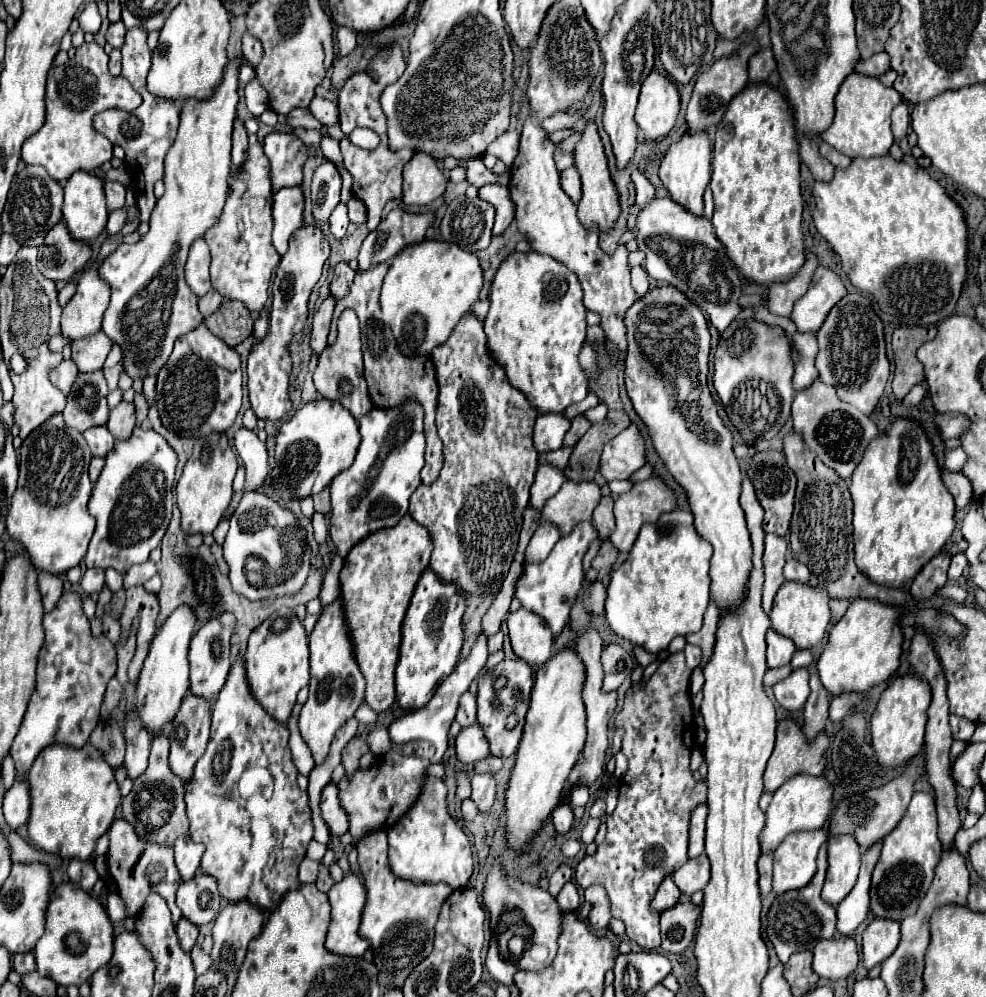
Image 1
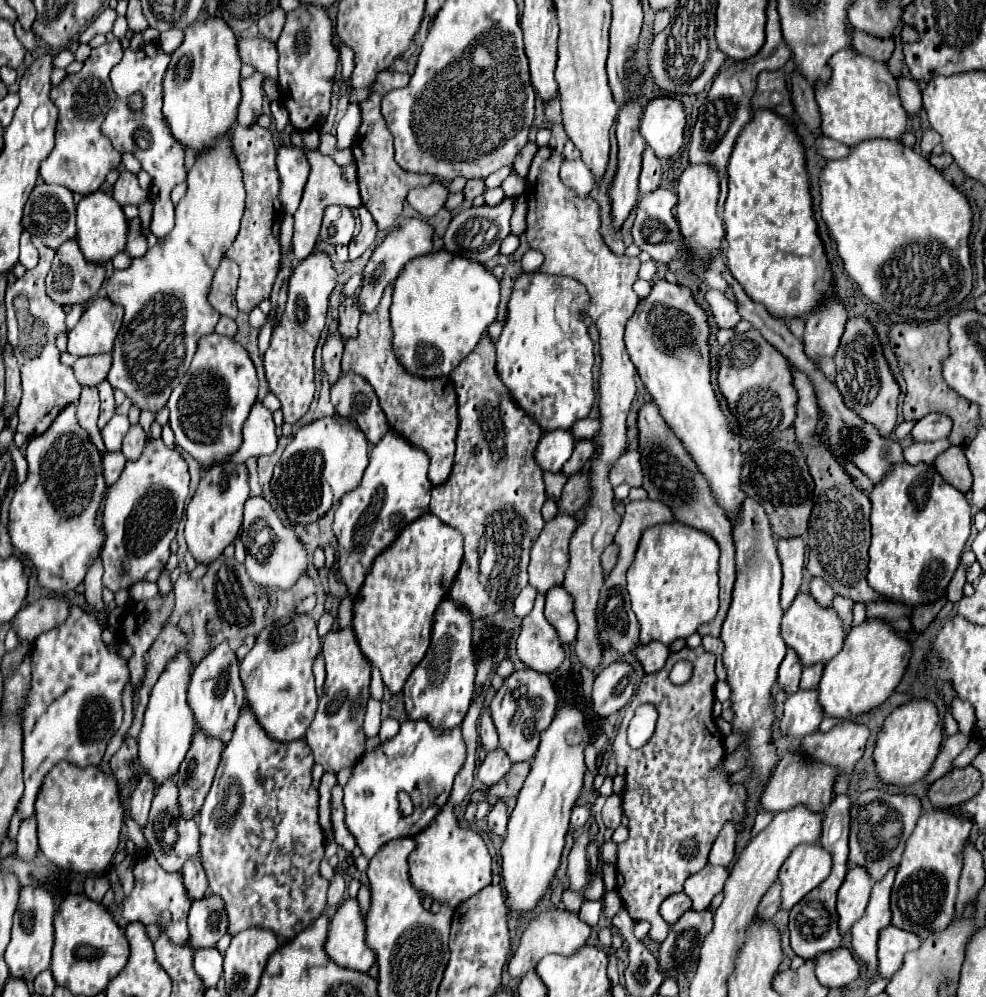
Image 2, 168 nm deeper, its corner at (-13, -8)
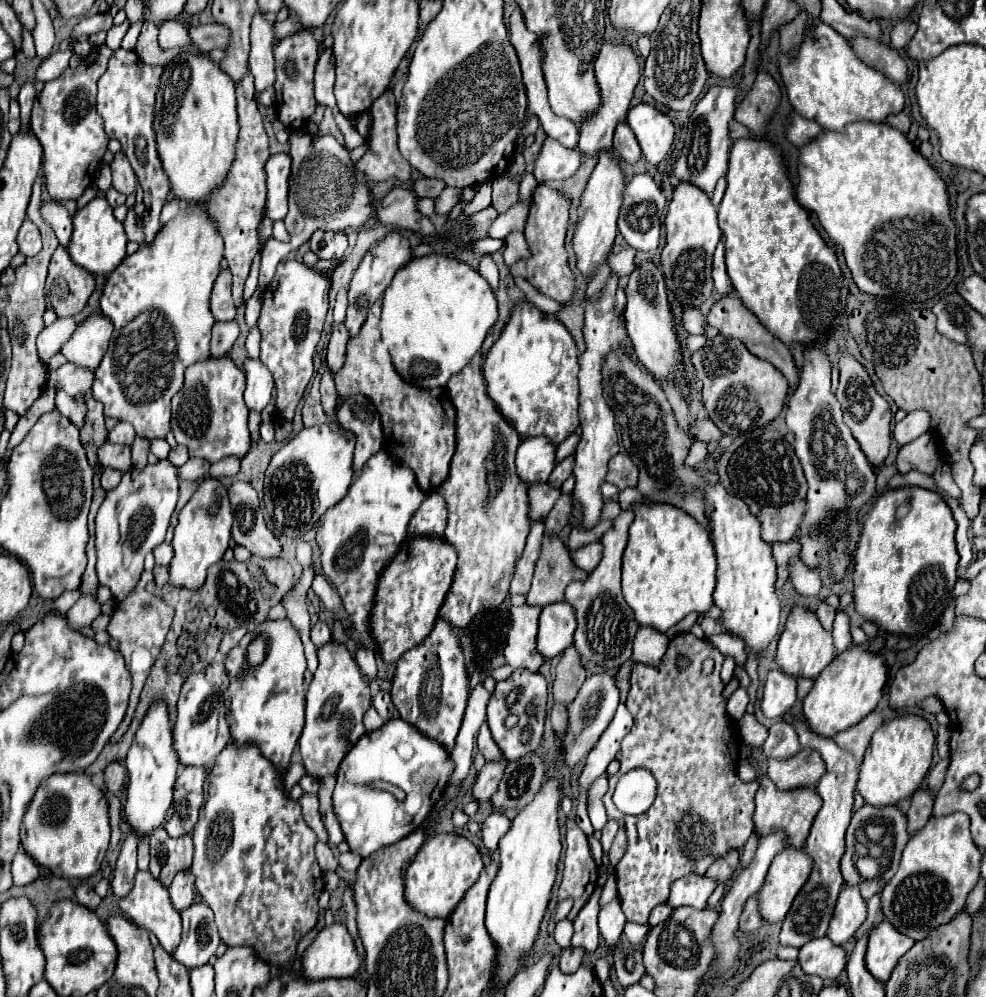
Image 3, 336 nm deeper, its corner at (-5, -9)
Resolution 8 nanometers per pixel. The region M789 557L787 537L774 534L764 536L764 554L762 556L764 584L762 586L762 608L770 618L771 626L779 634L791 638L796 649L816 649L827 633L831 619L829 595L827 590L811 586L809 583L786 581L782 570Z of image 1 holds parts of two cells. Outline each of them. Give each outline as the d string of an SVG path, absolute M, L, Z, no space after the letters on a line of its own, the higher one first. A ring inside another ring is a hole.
M774 534L764 536L762 608L767 615L771 612L773 599L775 599L775 595L779 591L779 587L786 581L782 570L788 557L789 545L787 537L779 537Z
M785 581L773 599L771 612L768 614L771 626L779 634L791 638L796 649L816 649L827 633L831 619L827 590L811 586L809 583Z

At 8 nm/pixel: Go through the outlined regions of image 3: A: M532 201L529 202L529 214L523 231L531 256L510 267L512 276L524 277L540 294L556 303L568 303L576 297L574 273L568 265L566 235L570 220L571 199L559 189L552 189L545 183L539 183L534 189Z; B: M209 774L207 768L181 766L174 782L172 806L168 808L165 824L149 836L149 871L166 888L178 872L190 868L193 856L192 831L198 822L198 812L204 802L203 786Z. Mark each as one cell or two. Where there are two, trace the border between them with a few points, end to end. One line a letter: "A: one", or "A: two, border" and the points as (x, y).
A: one
B: two, border (165, 824), (164, 828), (171, 836), (176, 837), (184, 833), (190, 833)

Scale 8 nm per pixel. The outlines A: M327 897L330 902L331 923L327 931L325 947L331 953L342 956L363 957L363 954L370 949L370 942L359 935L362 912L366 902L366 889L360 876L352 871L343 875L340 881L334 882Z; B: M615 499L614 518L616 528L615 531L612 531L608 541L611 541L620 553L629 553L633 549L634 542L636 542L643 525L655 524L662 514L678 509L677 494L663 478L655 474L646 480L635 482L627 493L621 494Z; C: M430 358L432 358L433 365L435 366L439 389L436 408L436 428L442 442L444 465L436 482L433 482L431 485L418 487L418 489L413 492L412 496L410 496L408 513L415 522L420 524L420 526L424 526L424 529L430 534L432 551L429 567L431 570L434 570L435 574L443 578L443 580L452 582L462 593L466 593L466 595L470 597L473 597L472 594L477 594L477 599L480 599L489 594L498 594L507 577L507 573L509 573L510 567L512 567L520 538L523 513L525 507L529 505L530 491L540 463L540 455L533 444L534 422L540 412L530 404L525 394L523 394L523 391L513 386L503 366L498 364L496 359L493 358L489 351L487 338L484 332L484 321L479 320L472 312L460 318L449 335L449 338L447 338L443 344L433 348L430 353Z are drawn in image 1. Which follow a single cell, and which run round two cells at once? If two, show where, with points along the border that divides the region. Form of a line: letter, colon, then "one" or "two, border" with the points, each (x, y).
A: one
B: one
C: one

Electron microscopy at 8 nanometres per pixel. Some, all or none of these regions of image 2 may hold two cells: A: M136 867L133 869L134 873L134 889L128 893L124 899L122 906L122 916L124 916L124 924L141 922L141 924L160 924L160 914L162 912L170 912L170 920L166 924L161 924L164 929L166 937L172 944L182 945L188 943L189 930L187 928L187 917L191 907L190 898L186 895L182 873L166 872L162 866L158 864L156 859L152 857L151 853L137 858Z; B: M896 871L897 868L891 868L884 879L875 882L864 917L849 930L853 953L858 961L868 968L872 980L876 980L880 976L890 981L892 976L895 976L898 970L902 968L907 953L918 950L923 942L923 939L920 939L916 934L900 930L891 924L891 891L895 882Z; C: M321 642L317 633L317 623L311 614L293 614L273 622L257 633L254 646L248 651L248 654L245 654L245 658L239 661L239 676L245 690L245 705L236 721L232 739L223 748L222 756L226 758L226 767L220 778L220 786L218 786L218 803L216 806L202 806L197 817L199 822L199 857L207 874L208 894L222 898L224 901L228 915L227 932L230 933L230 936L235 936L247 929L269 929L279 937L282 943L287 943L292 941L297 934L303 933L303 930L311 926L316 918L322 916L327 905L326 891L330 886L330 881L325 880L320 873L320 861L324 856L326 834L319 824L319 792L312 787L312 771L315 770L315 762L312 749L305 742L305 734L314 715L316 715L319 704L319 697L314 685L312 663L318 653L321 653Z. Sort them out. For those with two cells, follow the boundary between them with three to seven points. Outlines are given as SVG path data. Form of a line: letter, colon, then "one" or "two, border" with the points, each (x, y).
A: one
B: two, border (890, 924), (886, 925), (878, 935), (876, 955), (878, 961), (877, 972), (879, 975)
C: two, border (244, 705), (249, 709), (259, 725), (275, 740), (287, 742), (294, 739), (304, 739)

